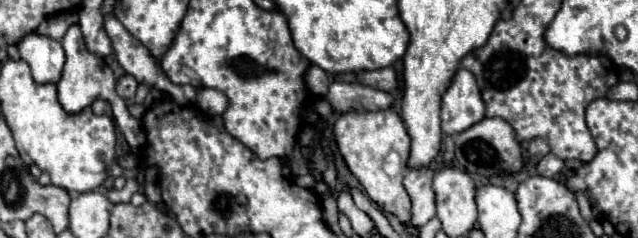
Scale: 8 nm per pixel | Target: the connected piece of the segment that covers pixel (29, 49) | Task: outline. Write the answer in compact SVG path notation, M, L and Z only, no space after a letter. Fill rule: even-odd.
M32 32L18 42L18 50L20 58L32 68L36 84L56 84L60 80L64 66L64 50L60 42Z

